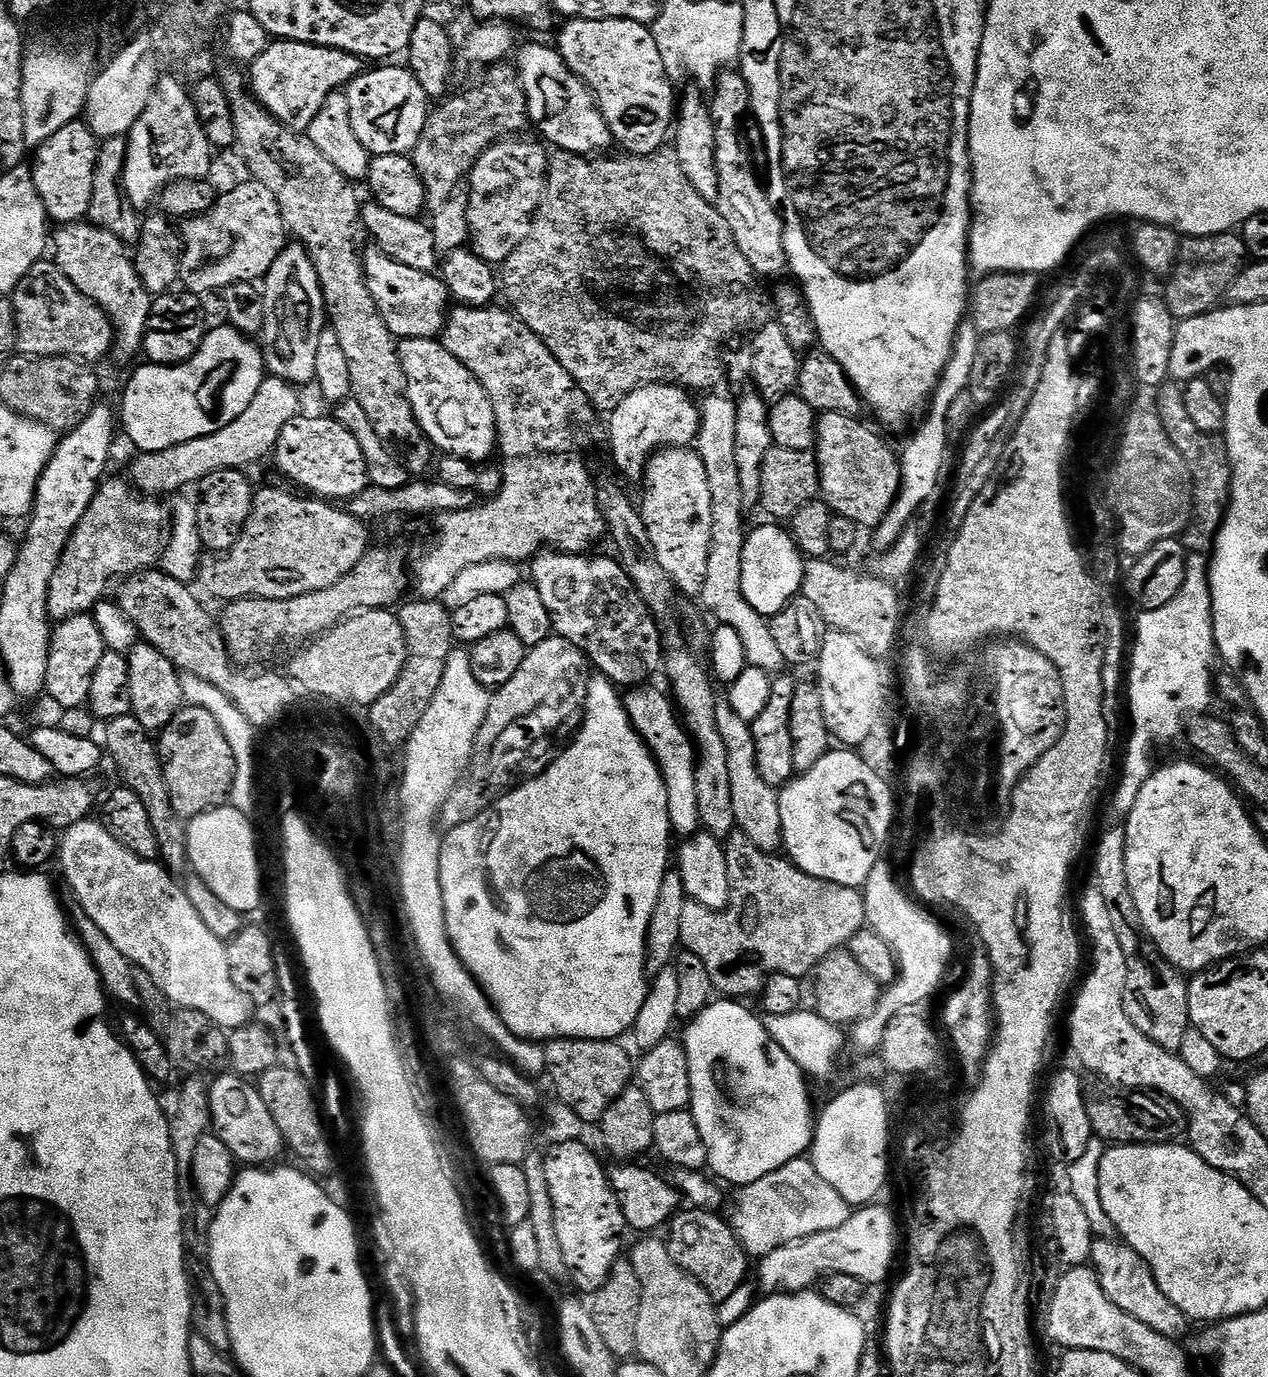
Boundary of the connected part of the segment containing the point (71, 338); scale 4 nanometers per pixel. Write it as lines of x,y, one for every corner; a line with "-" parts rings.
51,259
39,260
20,279
15,292
11,293
12,307
16,309
16,346
25,356
71,356
85,362
100,360
114,348
114,325
99,304
82,294
66,278
66,274

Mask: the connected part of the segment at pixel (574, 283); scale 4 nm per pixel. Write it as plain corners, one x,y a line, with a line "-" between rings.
665,146
658,152
651,152
649,156
633,156
631,154
619,154
620,156
608,155
612,154
596,154
591,156
578,152
561,152
559,150
551,153
548,161
548,183
544,186
544,198
540,201
540,209
537,210
536,215
532,218
530,234
526,238
526,242
522,242
522,246
518,246
518,250
514,250
514,254
510,254
510,258
505,260
502,265
502,271
504,271
504,276
502,272
502,292
503,295
505,292
512,299
512,304
510,303
511,311
515,312
524,321
526,326
530,326
530,330
534,330
534,334
538,334
542,338
542,342
554,353
558,358
558,362
562,362
562,366
572,375
572,379
576,381
578,387
588,395
589,405
593,409
601,408
604,414
611,414
622,402
622,398
626,398
626,394
638,390
644,384
678,384
685,390
693,390
692,388
712,388
715,384
722,383
723,380
725,382
726,359
724,360
724,343
735,332
749,331
748,333
751,333
753,330
763,328
774,316
773,305
766,299
765,293
763,296
759,292
761,281
756,273
752,271
750,262
746,262
746,258
742,258
742,250
738,250
738,242
734,242
734,234
726,222
724,212
713,201
702,198
702,194
698,194
698,190
694,190
694,186
690,186
690,178
686,178
686,174
682,174
682,166
671,147

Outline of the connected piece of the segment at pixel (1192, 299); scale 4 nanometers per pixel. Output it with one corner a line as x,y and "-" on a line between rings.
1240,234
1194,236
1185,239
1181,243
1180,256
1176,260
1176,271
1167,281
1168,309
1177,321
1189,320
1213,311
1227,297
1234,278
1238,278
1238,274
1249,260
1248,247
1244,244
1243,235

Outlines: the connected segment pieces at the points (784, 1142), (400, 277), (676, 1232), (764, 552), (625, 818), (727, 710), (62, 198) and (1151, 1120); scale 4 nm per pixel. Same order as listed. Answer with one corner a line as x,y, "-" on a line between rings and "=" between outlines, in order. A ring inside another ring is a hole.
732,998
717,999
687,1021
685,1028
688,1029
682,1035
690,1066
690,1111
702,1134
702,1142
706,1142
707,1167
713,1168
725,1185
735,1186
758,1182
758,1178
766,1178
766,1174
803,1157
811,1149
814,1135
814,1112
812,1116
809,1081
805,1073
788,1057
786,1050
782,1050
782,1046
773,1044
765,1021
740,1004
743,1003
=
379,250
365,251
364,277
368,279
370,294
393,336
406,340
422,338
431,340
443,333
448,323
450,293
439,275
414,270
405,264
392,260
=
694,1207
677,1212
667,1229
666,1243
676,1265
684,1272
689,1272
712,1295
713,1300
719,1302
730,1298
730,1294
734,1294
734,1290
738,1290
749,1279
750,1257
736,1237
731,1223
725,1217
723,1220
716,1215
720,1214
=
776,522
768,523
772,524
764,524
761,528
754,529
753,532
751,529
744,537
742,594
746,594
746,602
750,602
750,606
754,606
754,610
758,610
758,614
771,618
777,616
787,604
792,603
793,600
801,595
806,560
787,527
=
604,678
596,679
588,685
586,703
582,709
582,723
574,739
561,751
554,763
541,776
525,779
515,788
493,799
488,808
478,814
478,818
447,829
440,842
440,885
444,891
447,935
465,968
488,995
492,1007
504,1024
515,1035
528,1041
547,1042
561,1038
616,1040
620,1035
623,1037
628,1034
635,1026
635,1019
638,1018
650,989
650,976
646,971
646,949
654,906
658,902
658,890
662,890
662,878
670,871
668,839
673,839
674,836
668,813
664,774
656,764
651,750
645,746
644,739
637,734
636,727
624,708
617,685
=
720,706
717,710
717,728
729,754
731,801
736,828
764,852
775,853
782,844
780,798
777,789
770,787
758,768
752,725
730,706
=
83,119
70,121
58,134
50,134
46,142
35,149
34,179
40,189
40,197
48,212
49,221
75,224
83,221
90,210
90,198
94,194
94,172
100,154
98,137
=
1107,1082
1101,1085
1101,1088
1087,1089
1084,1092
1084,1105
1093,1133
1109,1145
1167,1144
1185,1135
1184,1109
1170,1097
1162,1095
1161,1092
1121,1088

